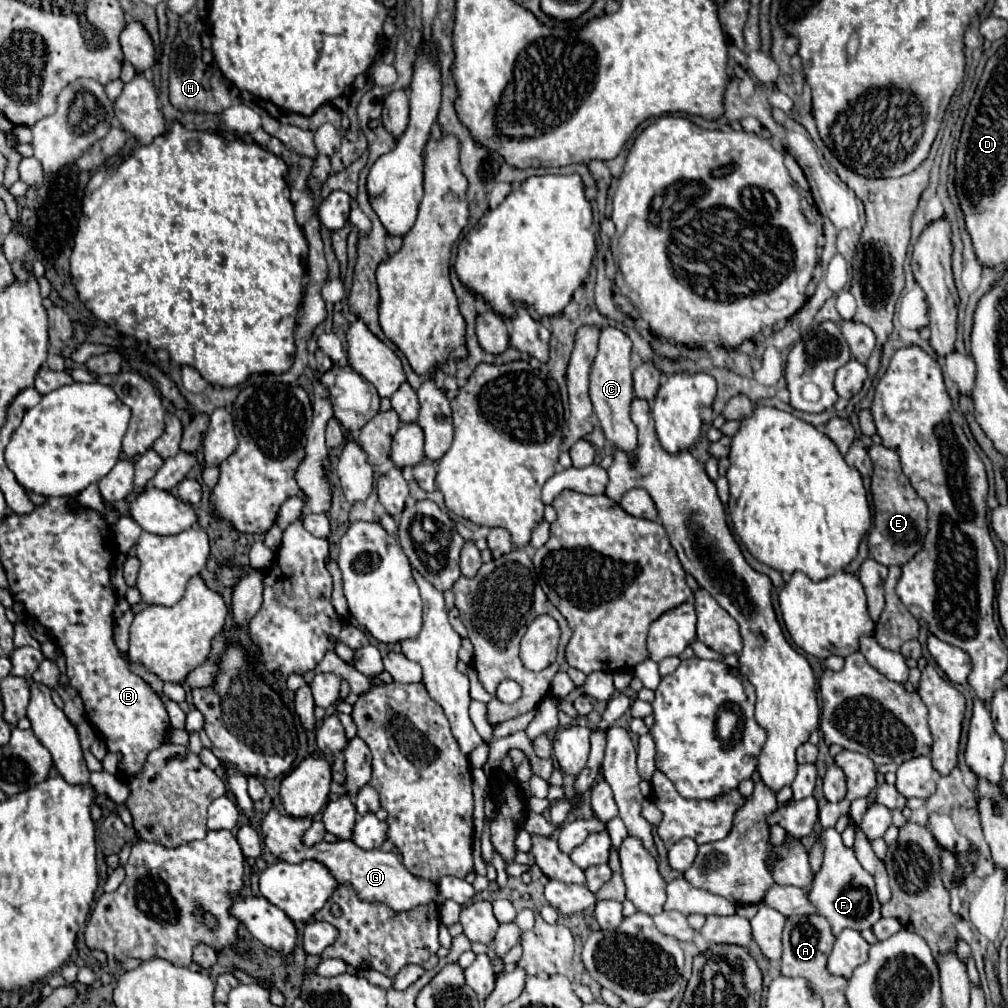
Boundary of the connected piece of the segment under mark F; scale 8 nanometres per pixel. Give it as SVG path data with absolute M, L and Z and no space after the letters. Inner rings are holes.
M827 829L821 833L821 839L825 841L825 859L819 869L819 873L813 879L809 899L811 905L819 915L823 915L833 929L833 935L839 935L841 929L849 927L855 931L871 929L881 919L881 905L875 895L875 881L873 877L861 867L861 863L855 859L853 849L847 849L841 841L841 835L835 829Z

